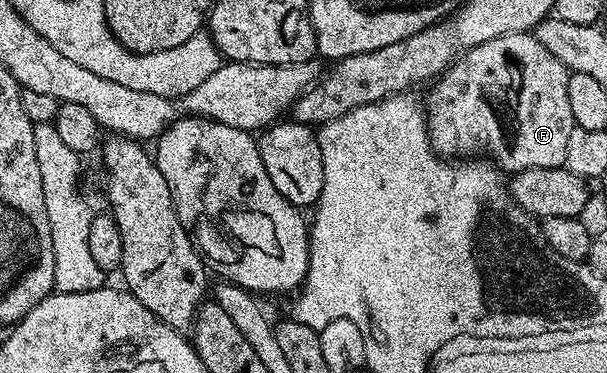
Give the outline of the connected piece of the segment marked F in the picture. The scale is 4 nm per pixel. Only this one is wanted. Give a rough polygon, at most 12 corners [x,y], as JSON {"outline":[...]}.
{"outline":[[529,32],[428,87],[434,150],[564,166],[570,73]]}

